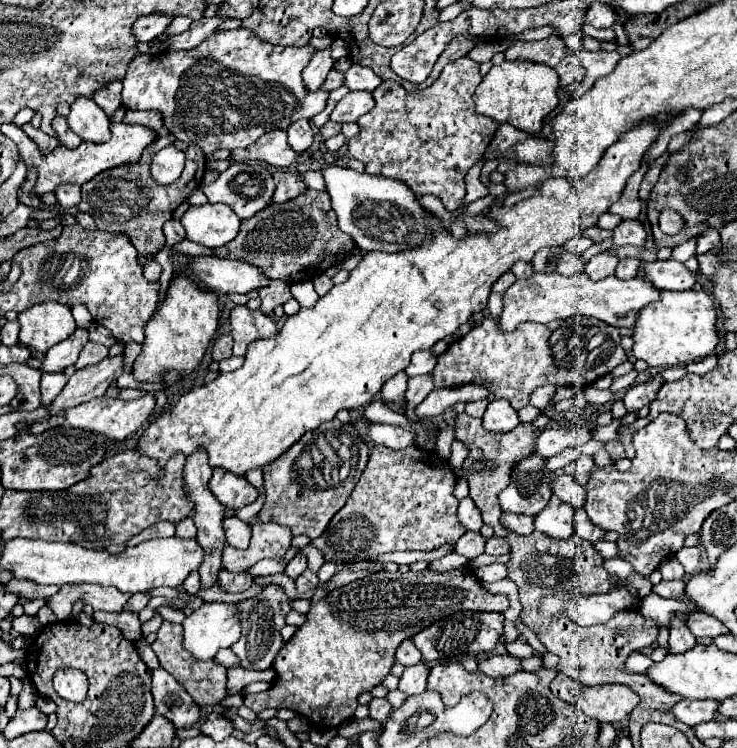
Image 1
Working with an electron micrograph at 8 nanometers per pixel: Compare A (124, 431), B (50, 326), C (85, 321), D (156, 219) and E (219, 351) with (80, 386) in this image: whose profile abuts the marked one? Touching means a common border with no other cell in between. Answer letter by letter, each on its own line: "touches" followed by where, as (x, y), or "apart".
A: touches (84, 402)
B: apart
C: apart
D: apart
E: apart

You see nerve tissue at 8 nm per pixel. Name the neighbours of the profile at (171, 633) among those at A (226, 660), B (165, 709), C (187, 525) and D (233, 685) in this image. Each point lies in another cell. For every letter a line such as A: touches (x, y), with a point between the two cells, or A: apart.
A: touches (220, 664)
B: touches (181, 685)
C: apart
D: touches (226, 682)

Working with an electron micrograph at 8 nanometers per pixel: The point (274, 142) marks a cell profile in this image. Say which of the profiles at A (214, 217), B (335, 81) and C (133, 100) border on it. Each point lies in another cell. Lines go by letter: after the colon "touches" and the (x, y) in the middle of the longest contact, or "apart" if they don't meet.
A: apart
B: apart
C: touches (259, 138)

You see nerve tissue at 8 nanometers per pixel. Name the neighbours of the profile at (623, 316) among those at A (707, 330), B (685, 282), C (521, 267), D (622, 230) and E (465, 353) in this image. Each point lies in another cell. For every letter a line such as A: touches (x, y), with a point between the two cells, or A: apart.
A: touches (645, 306)
B: touches (650, 282)
C: touches (525, 278)
D: apart
E: touches (520, 323)

